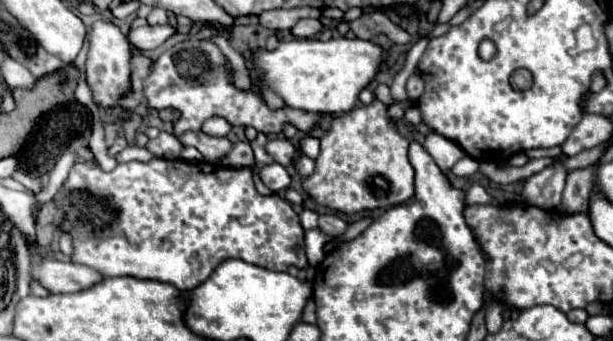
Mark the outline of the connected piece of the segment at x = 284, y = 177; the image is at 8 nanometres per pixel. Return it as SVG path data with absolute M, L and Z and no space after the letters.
M273 162L273 164L269 164L269 166L265 166L265 168L261 170L261 180L263 180L263 184L265 184L269 190L273 190L273 192L287 190L289 184L291 184L289 172L287 172L281 164L277 164L277 162Z

